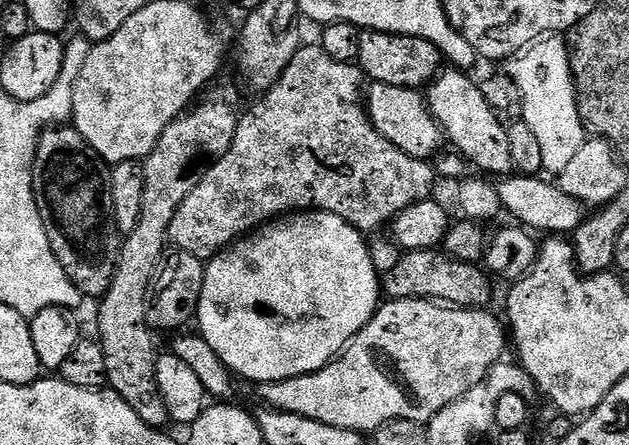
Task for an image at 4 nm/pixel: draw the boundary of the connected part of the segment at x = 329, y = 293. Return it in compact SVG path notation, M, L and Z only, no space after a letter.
M302 210L297 214L287 214L263 224L260 230L247 235L245 238L235 240L229 248L225 248L208 261L204 274L204 290L200 294L200 306L196 317L197 331L206 339L208 346L212 346L212 350L216 350L218 357L226 363L227 368L235 377L243 376L246 380L254 380L255 385L287 380L288 378L296 378L300 374L320 370L329 364L334 357L340 355L353 336L378 311L380 307L378 292L380 296L380 274L374 268L374 263L370 257L370 245L367 237L336 214Z

